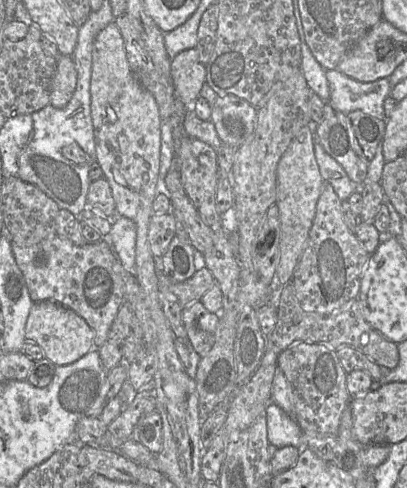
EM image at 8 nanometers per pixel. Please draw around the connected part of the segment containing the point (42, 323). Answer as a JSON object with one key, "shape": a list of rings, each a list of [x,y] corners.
{"shape":[[[40,301],[31,307],[25,328],[26,342],[38,344],[46,359],[55,366],[71,364],[94,348],[94,331],[73,310],[64,307],[54,301]]]}

